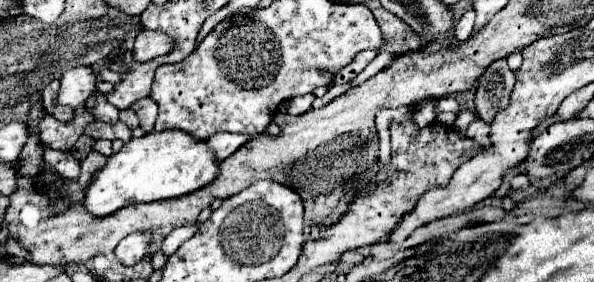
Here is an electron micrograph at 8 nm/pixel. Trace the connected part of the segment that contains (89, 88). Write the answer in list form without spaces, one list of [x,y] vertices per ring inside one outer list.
[[[78,65],[64,73],[60,81],[58,103],[68,107],[84,105],[94,91],[96,91],[96,71],[88,65]]]

